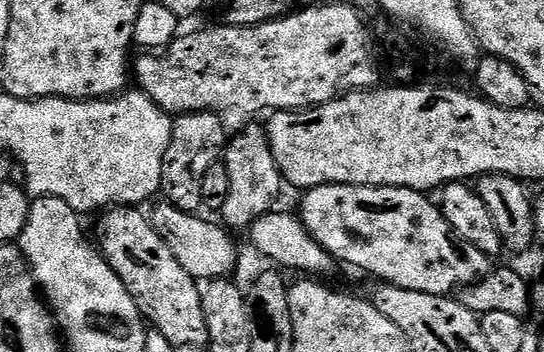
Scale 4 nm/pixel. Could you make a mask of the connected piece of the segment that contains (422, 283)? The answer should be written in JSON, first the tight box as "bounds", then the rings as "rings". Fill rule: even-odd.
{"bounds":[298,184,494,296],"rings":[[[323,184],[303,193],[298,215],[306,230],[341,265],[361,268],[377,281],[393,284],[407,292],[421,292],[435,296],[448,296],[457,290],[477,284],[494,264],[478,246],[470,246],[446,222],[443,211],[422,192],[409,188],[363,188],[357,184]]]}

